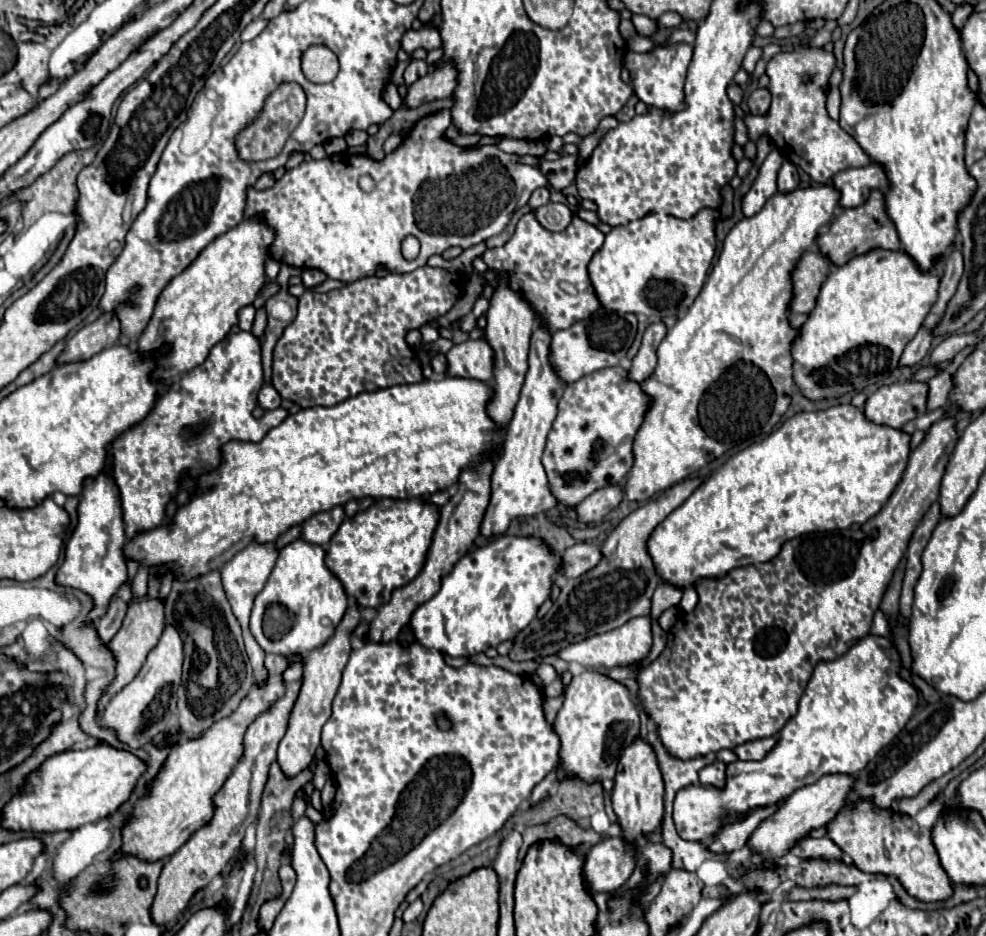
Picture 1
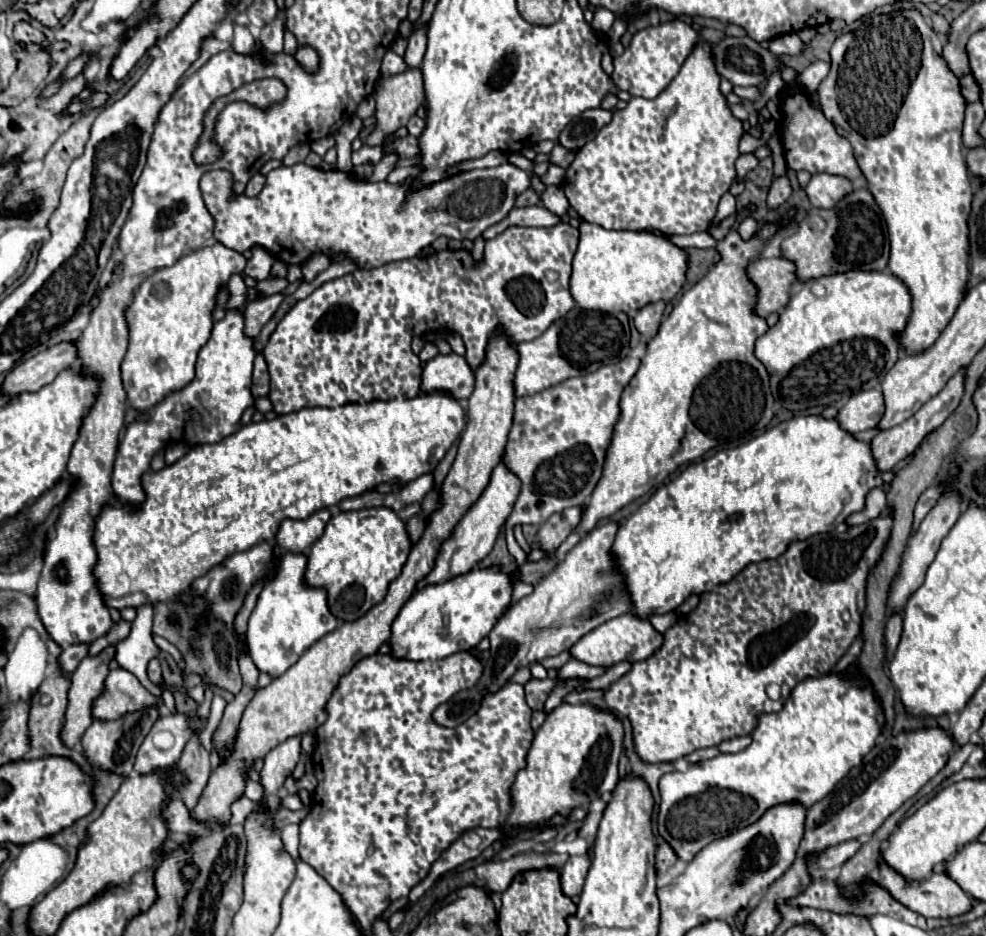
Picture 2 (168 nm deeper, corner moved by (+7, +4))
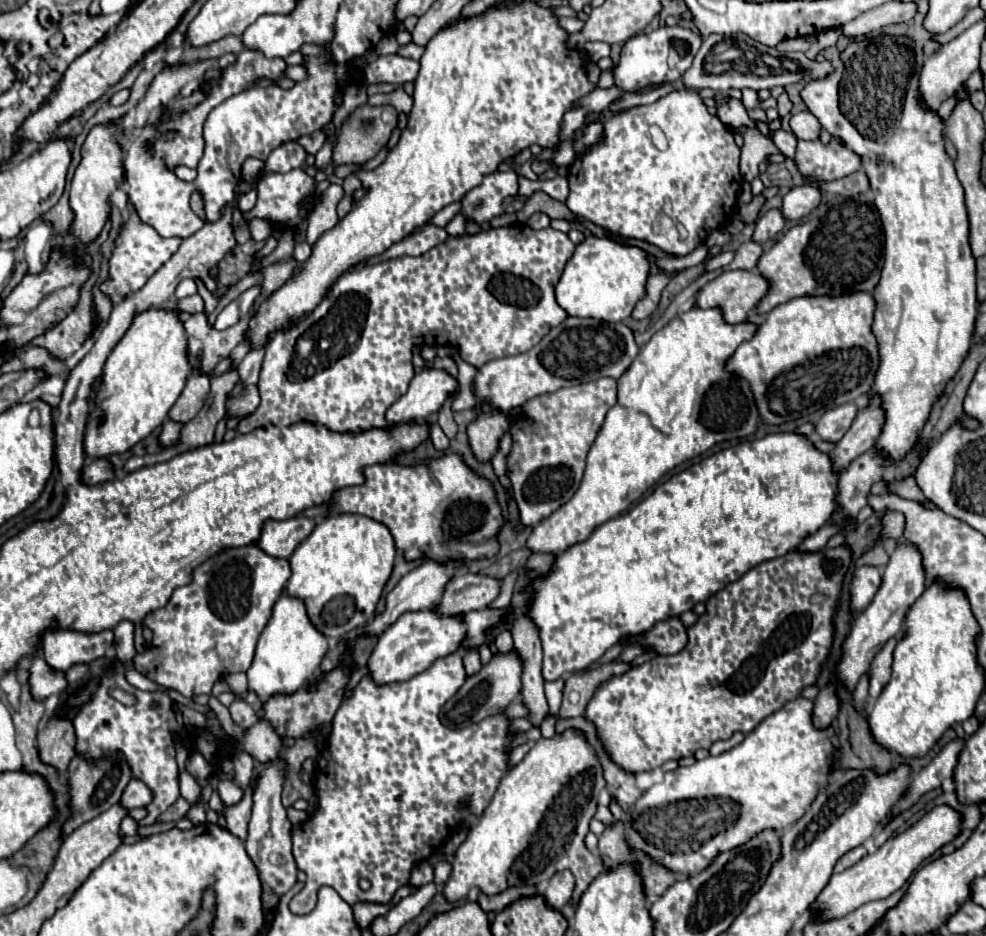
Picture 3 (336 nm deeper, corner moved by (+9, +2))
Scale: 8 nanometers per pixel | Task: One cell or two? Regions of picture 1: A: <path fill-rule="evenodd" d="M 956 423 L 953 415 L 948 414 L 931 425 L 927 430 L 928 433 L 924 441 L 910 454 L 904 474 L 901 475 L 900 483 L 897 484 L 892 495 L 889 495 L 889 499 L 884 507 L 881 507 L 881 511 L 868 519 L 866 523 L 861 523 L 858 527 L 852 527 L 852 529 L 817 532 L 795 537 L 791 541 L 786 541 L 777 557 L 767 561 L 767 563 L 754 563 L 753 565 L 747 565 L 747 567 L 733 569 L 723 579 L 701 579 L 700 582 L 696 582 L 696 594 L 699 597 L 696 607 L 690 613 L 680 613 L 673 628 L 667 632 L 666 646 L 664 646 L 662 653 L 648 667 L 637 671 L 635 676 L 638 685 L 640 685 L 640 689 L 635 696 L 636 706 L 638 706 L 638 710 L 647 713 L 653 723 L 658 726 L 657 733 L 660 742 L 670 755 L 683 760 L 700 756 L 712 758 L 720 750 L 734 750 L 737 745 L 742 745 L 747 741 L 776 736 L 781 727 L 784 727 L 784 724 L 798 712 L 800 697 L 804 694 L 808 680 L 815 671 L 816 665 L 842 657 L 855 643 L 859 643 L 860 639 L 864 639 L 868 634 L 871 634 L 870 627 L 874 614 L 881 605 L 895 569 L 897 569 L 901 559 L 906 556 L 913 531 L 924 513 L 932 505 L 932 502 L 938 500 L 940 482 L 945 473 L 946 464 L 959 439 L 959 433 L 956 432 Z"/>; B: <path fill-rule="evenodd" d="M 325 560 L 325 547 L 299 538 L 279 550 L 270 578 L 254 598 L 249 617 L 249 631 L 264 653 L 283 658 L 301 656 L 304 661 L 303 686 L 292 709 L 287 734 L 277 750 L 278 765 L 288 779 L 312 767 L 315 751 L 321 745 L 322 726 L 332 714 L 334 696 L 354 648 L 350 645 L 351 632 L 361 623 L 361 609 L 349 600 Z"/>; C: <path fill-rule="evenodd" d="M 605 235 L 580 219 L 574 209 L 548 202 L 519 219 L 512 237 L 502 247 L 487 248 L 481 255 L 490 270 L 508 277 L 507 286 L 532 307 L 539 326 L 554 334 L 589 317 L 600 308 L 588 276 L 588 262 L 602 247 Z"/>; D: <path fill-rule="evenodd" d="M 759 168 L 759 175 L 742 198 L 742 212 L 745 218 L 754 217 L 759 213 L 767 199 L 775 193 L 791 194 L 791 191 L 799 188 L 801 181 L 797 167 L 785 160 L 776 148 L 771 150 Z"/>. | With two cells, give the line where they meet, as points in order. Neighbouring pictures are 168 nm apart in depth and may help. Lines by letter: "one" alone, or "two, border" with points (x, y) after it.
A: one
B: two, border (350, 601), (333, 634), (322, 644), (307, 652), (303, 657)
C: two, border (533, 210), (533, 216), (547, 230), (552, 231), (562, 230), (571, 221), (574, 212)
D: two, border (785, 160), (780, 165), (776, 176), (777, 192)

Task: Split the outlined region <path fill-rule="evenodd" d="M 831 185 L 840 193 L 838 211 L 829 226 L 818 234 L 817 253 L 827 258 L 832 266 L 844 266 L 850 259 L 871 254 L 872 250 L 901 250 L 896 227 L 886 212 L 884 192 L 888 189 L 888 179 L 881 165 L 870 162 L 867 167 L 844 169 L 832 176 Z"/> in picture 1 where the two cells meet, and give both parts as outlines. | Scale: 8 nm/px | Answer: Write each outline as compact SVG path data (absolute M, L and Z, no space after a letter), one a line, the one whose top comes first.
M877 163L867 167L848 168L832 176L831 185L840 193L838 209L852 209L865 203L872 190L885 192L888 179Z
M872 190L867 201L859 207L838 209L832 216L829 226L819 232L815 244L817 253L827 258L832 266L844 266L850 259L871 254L872 250L901 250L896 227L886 212L884 192Z

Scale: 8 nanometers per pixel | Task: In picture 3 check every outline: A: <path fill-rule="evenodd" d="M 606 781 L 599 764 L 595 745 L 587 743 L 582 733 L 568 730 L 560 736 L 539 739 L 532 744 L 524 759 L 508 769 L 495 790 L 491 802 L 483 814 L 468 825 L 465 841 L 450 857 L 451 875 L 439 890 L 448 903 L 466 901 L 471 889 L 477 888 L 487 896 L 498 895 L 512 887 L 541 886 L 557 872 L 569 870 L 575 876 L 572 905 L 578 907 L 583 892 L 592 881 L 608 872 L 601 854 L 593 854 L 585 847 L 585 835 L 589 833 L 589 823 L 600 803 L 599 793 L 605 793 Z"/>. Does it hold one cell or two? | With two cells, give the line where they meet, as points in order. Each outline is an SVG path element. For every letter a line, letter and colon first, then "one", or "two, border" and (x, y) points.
A: one

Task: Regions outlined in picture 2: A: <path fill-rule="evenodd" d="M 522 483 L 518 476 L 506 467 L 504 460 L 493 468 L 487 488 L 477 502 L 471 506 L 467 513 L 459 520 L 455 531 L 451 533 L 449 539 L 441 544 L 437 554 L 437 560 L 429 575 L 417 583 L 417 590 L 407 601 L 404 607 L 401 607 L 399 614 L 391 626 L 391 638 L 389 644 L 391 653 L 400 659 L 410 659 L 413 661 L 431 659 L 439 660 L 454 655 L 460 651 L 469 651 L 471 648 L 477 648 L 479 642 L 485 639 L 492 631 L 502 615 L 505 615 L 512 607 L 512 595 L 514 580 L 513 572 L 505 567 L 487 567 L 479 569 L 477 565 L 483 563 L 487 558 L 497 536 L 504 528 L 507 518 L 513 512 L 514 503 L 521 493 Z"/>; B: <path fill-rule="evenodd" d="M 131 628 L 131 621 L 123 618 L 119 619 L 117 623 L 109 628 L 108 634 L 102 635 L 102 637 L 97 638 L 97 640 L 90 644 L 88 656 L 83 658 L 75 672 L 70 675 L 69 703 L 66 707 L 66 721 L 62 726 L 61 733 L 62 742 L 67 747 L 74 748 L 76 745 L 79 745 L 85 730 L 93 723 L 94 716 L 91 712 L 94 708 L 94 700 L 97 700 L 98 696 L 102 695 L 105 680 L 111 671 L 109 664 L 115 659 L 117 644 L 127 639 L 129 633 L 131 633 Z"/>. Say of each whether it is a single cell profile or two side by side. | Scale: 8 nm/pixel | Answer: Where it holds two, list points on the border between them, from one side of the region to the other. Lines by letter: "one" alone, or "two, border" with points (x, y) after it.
A: two, border (476, 566), (444, 581), (427, 583), (418, 588)
B: two, border (116, 645), (109, 644), (96, 654), (88, 656)

